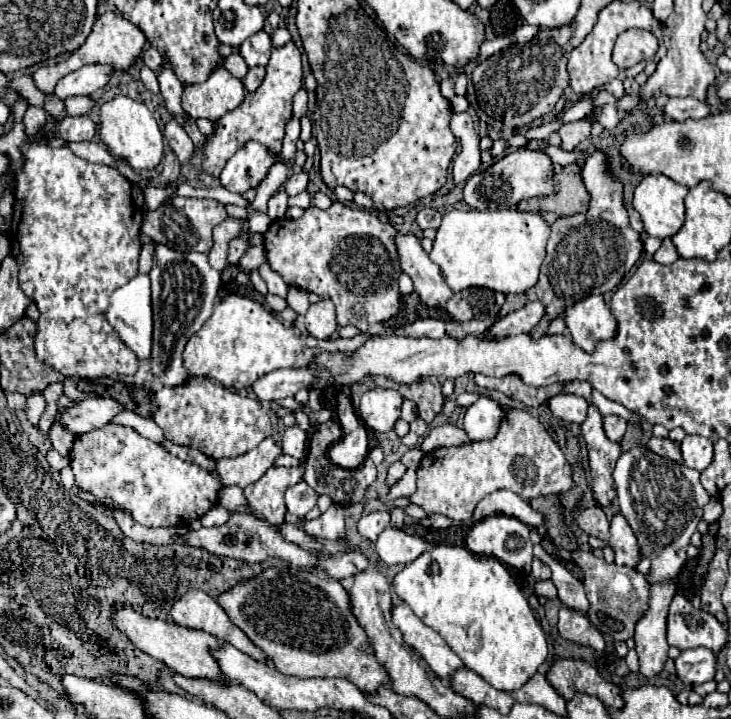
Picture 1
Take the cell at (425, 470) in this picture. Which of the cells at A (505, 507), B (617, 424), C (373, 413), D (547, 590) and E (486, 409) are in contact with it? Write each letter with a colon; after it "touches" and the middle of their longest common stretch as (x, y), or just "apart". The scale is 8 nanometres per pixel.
A: touches (495, 491)
B: apart
C: apart
D: apart
E: touches (491, 437)

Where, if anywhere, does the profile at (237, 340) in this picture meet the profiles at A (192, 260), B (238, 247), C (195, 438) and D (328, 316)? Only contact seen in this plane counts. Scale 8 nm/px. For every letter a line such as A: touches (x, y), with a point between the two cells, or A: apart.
A: touches (192, 335)
B: apart
C: touches (219, 383)
D: touches (319, 338)

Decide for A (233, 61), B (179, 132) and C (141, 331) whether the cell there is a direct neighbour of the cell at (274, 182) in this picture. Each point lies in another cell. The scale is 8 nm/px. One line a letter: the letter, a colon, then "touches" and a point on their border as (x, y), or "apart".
A: apart
B: apart
C: apart

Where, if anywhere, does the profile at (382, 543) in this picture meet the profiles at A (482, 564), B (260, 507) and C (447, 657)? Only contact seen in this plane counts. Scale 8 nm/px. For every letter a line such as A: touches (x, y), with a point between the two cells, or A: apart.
A: touches (417, 557)
B: apart
C: apart

